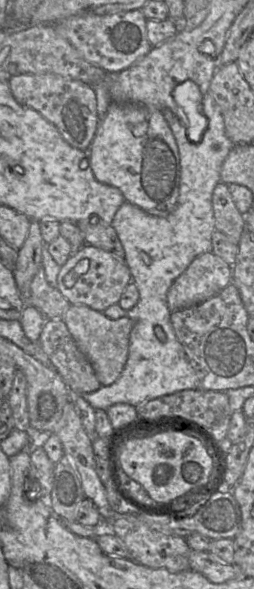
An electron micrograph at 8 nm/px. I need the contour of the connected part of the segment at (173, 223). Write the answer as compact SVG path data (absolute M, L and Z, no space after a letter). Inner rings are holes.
M209 92L201 96L201 112L206 118L206 125L195 136L191 125L191 135L188 136L185 119L179 119L170 109L163 109L162 112L178 146L179 197L176 207L166 217L150 215L125 202L111 222L123 246L124 262L130 270L132 282L138 288L139 300L129 310L124 310L117 303L102 312L112 320L127 317L133 321L133 327L129 338L128 358L119 378L109 386L101 386L95 392L81 395L95 410L106 411L118 403L137 407L164 395L199 389L199 380L170 321L167 292L174 280L197 256L212 252L212 235L215 231L212 194L221 181L223 162L236 145L227 137L223 115Z

